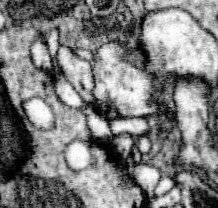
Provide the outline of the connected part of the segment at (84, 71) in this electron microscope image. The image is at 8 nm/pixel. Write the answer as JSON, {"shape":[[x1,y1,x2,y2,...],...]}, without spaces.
{"shape":[[60,46,60,50,58,50,58,64,62,68,62,74,74,86,74,90,82,96,82,100,90,108,96,108,96,98,92,96,92,90,94,90,92,64,86,62,86,60,76,58,72,54,72,48,70,46]]}

